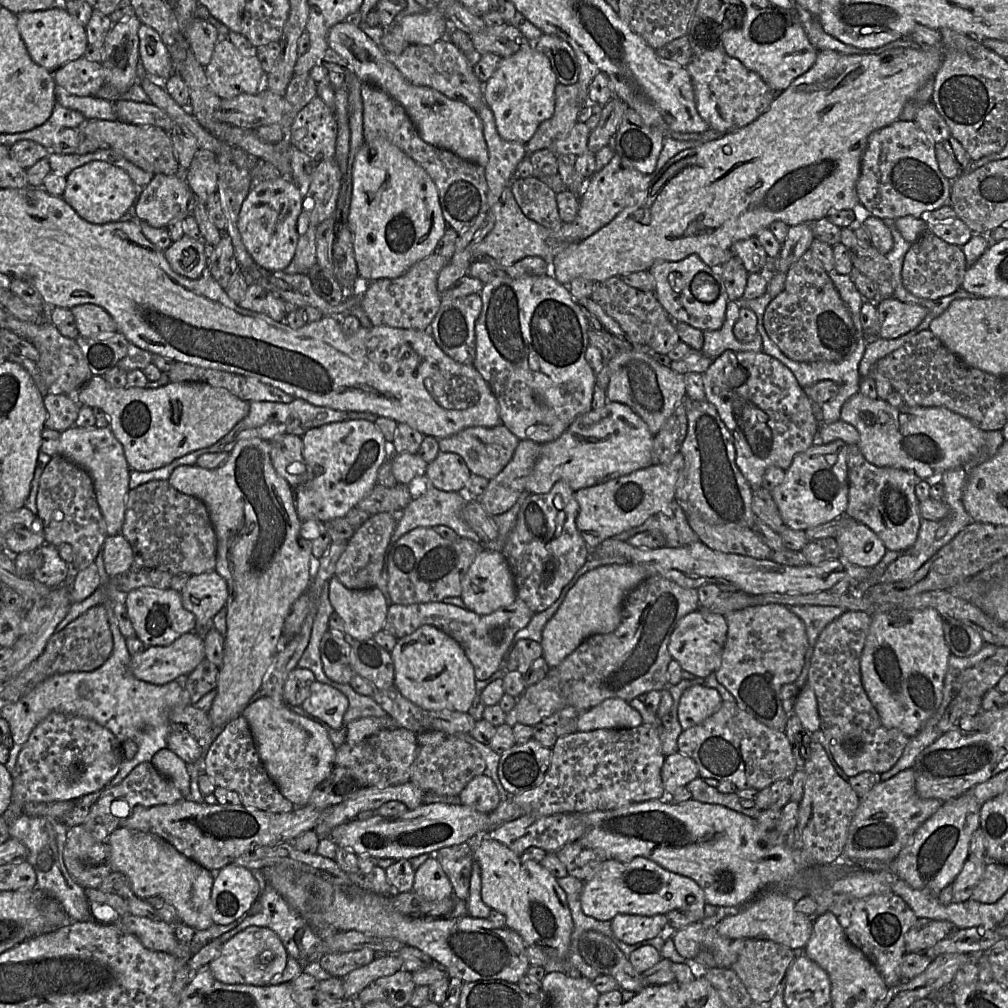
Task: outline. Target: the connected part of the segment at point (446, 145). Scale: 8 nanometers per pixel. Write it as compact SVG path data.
M347 22L334 25L328 33L328 46L346 60L347 70L357 75L362 83L386 92L400 103L424 142L449 150L482 167L486 166L489 153L483 134L483 123L472 108L463 102L449 99L435 89L414 85L406 80L396 66L389 61L386 51L357 26Z

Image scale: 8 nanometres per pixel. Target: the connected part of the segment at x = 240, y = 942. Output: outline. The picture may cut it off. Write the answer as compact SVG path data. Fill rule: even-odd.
M249 926L226 941L217 958L209 964L215 979L225 984L245 984L253 986L269 985L270 980L283 972L288 960L288 953L278 935L267 927Z

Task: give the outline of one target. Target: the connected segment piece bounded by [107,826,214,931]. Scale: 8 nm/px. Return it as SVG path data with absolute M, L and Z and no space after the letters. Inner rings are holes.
M121 826L114 830L107 839L109 859L112 871L123 873L129 880L132 892L141 899L162 898L177 911L179 920L197 930L206 930L214 924L210 915L211 891L214 882L214 872L199 865L177 851L169 842L161 837L132 830Z

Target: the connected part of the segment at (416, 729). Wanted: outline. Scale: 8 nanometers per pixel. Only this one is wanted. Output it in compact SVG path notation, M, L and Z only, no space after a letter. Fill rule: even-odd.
M394 685L375 689L372 698L397 723L397 727L415 734L426 731L441 731L446 735L469 734L476 724L468 712L422 709L403 697Z

